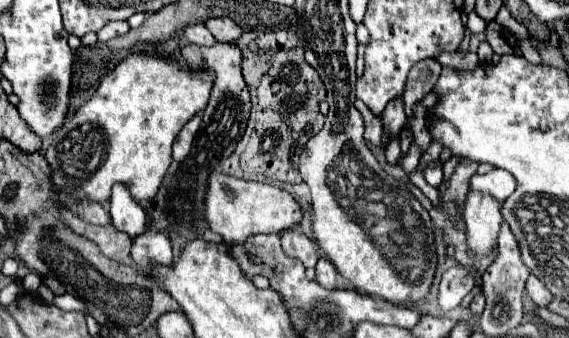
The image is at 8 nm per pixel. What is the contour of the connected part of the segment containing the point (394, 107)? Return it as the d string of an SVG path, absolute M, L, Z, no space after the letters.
M403 96L393 98L385 112L381 114L383 120L383 128L385 128L385 142L389 140L389 134L399 134L407 122L407 114L405 114L405 104L403 104Z

